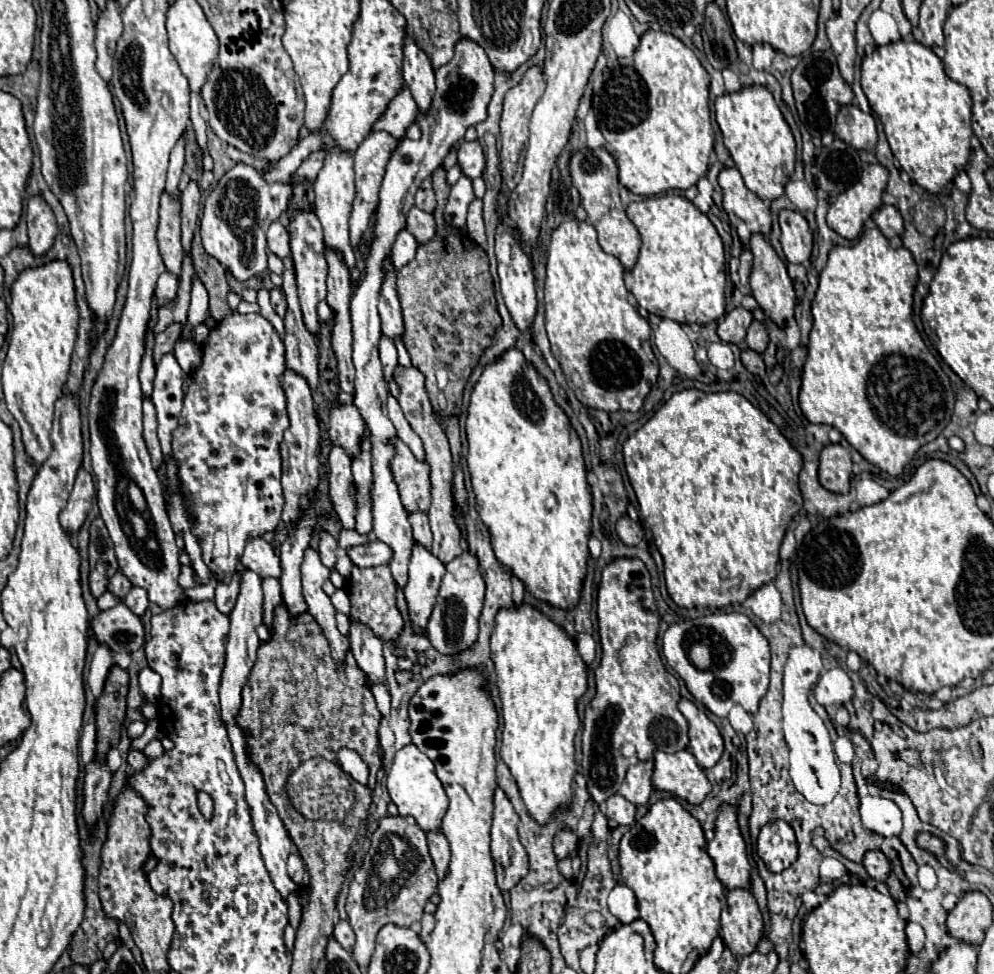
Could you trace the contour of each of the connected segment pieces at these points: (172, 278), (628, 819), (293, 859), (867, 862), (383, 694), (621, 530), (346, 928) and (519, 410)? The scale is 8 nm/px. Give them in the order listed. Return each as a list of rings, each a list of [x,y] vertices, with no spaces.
[[[170,271],[162,273],[160,279],[158,279],[158,285],[156,285],[156,291],[154,291],[156,305],[164,307],[164,305],[172,303],[176,299],[176,291],[178,291],[178,279],[176,279],[176,275],[172,275]]]
[[[618,793],[612,795],[606,801],[606,817],[614,819],[620,825],[632,825],[634,823],[634,811],[636,811],[636,805],[630,803],[630,801],[626,801]]]
[[[294,853],[288,857],[288,875],[290,875],[298,885],[302,885],[302,883],[304,883],[306,869],[304,869],[302,859],[300,859],[298,855],[294,855]]]
[[[870,849],[864,853],[864,859],[862,859],[868,875],[876,881],[884,881],[886,875],[890,873],[890,861],[886,859],[886,855],[880,851],[880,849]]]
[[[374,683],[372,685],[372,693],[376,697],[380,713],[388,715],[390,713],[390,691],[388,691],[388,685],[386,683]]]
[[[624,515],[624,517],[618,519],[616,531],[618,531],[618,537],[622,539],[622,543],[626,543],[626,545],[638,545],[644,539],[642,525],[636,523],[636,521],[632,521],[628,515]]]
[[[338,921],[336,927],[334,927],[334,939],[348,951],[352,953],[352,947],[354,947],[354,931],[350,927],[348,921]]]
[[[516,347],[504,351],[494,363],[484,367],[482,377],[478,379],[478,383],[474,385],[472,397],[470,397],[470,405],[468,405],[468,419],[466,419],[466,435],[468,435],[468,471],[472,477],[472,487],[476,493],[476,511],[482,519],[482,523],[488,527],[490,535],[492,535],[492,543],[494,543],[494,553],[498,555],[498,561],[502,565],[506,565],[506,569],[514,575],[518,575],[518,579],[522,579],[522,583],[526,585],[526,589],[542,601],[548,601],[550,605],[556,607],[574,607],[574,603],[578,603],[580,599],[580,589],[582,589],[582,581],[586,575],[586,561],[588,561],[588,537],[590,537],[590,517],[592,517],[592,493],[590,493],[590,485],[586,481],[586,467],[584,467],[584,457],[582,457],[582,445],[580,439],[574,431],[574,427],[570,425],[568,415],[558,407],[558,403],[554,401],[554,395],[548,387],[548,381],[536,371],[536,367],[524,357],[524,353]]]

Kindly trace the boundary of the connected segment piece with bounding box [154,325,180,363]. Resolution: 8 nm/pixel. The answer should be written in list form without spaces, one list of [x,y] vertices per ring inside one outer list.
[[[170,325],[166,331],[158,333],[154,339],[154,361],[158,363],[166,353],[172,353],[174,343],[180,335],[180,327],[178,325]]]

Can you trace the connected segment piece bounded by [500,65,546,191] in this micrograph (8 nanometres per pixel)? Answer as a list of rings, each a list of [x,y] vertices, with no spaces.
[[[532,65],[522,81],[512,87],[506,97],[504,97],[504,111],[502,111],[502,121],[500,121],[500,131],[502,131],[502,151],[500,151],[500,169],[502,169],[502,181],[504,181],[504,187],[506,189],[514,189],[520,179],[522,179],[522,167],[520,167],[520,159],[522,159],[522,151],[524,147],[528,145],[528,135],[530,135],[530,129],[528,129],[528,123],[530,123],[530,115],[538,103],[538,99],[544,95],[544,89],[546,89],[546,79],[544,79],[544,73],[538,65]]]

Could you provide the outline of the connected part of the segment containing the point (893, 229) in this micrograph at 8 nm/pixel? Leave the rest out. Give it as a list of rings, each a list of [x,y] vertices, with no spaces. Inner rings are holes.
[[[882,205],[880,209],[874,211],[872,219],[874,219],[874,223],[878,225],[878,229],[880,229],[888,239],[892,239],[892,237],[896,237],[896,235],[900,235],[900,233],[904,231],[902,215],[900,215],[900,211],[898,211],[894,205]]]

